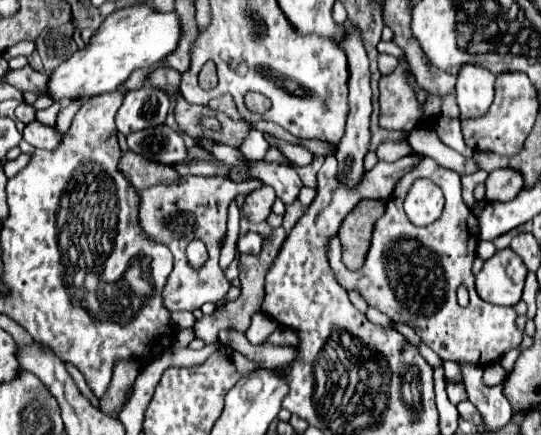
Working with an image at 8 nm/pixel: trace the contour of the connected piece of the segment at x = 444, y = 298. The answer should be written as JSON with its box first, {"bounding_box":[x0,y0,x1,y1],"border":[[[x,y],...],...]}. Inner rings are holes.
{"bounding_box":[328,159,524,367],"border":[[[422,159],[424,163],[420,163],[420,167],[414,167],[408,175],[404,175],[404,179],[400,179],[400,185],[396,185],[396,191],[386,203],[386,213],[376,221],[372,267],[348,271],[340,259],[338,239],[330,241],[328,261],[338,283],[346,291],[360,289],[368,305],[380,309],[396,321],[410,325],[422,337],[422,341],[444,361],[490,367],[510,349],[518,349],[524,333],[516,327],[518,315],[512,307],[490,305],[482,301],[474,289],[472,263],[478,245],[478,221],[462,199],[460,175],[440,167],[438,163],[432,163],[432,159]],[[420,177],[432,179],[436,185],[440,185],[446,197],[444,215],[428,227],[412,225],[402,207],[408,189]],[[462,283],[470,293],[468,307],[460,307],[456,301],[456,289]]]}

